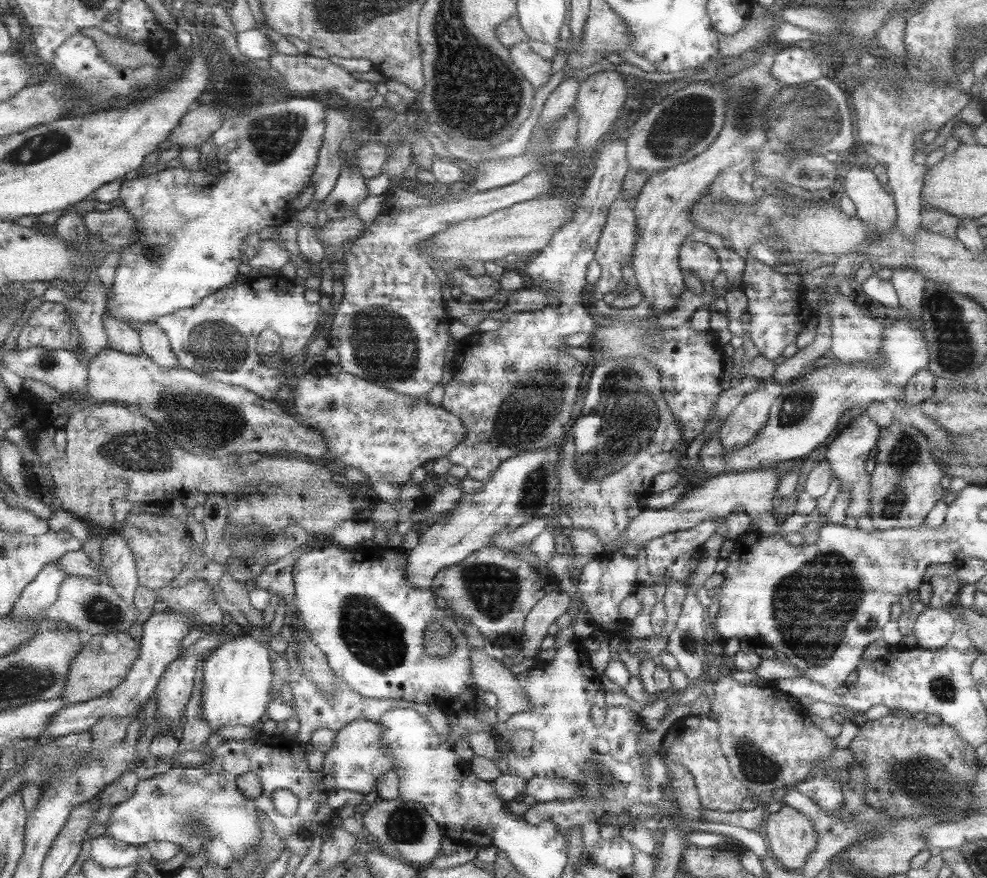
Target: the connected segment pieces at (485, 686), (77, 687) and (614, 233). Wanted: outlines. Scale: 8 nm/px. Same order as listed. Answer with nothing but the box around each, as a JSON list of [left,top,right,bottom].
[[472,647,529,722],[62,632,141,706],[592,198,637,302]]

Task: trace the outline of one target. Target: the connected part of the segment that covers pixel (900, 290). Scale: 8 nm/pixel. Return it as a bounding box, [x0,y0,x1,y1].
[889,268,926,322]

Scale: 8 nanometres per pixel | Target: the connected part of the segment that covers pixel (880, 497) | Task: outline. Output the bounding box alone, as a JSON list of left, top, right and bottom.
[866,421,948,530]

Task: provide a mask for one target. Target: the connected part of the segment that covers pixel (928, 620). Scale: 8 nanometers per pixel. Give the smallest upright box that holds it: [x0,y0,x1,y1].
[912,607,956,651]

